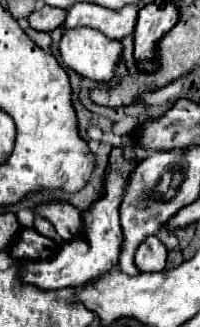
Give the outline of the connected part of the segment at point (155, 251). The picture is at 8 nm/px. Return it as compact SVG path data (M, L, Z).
M149 236L135 252L135 266L139 272L159 272L165 268L165 260L167 248L157 236Z

